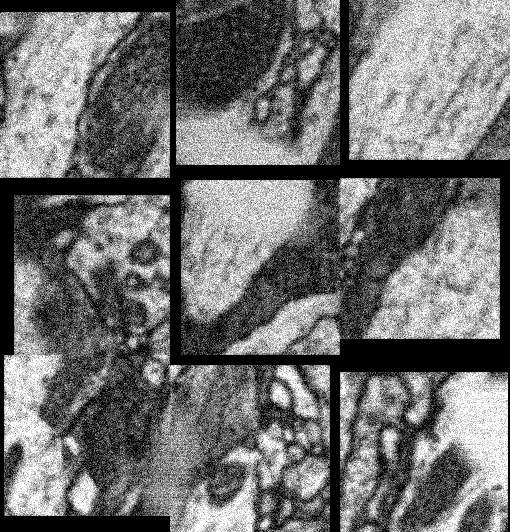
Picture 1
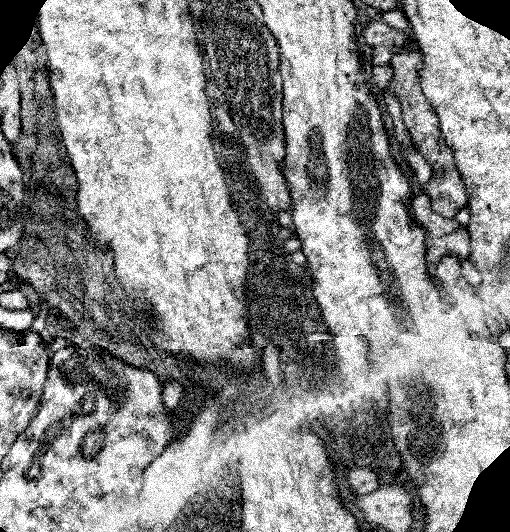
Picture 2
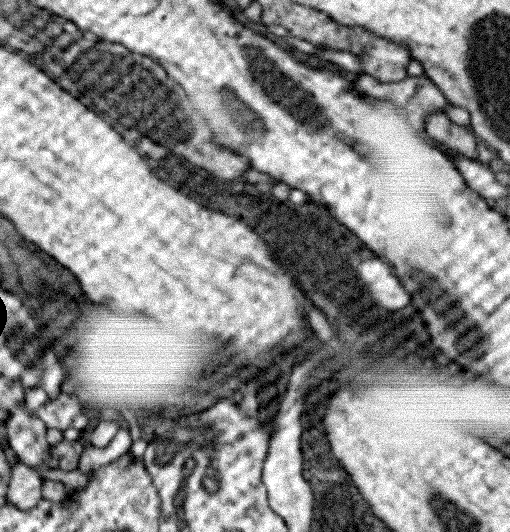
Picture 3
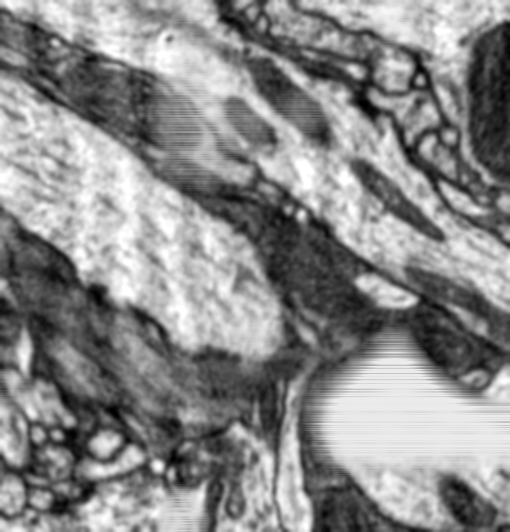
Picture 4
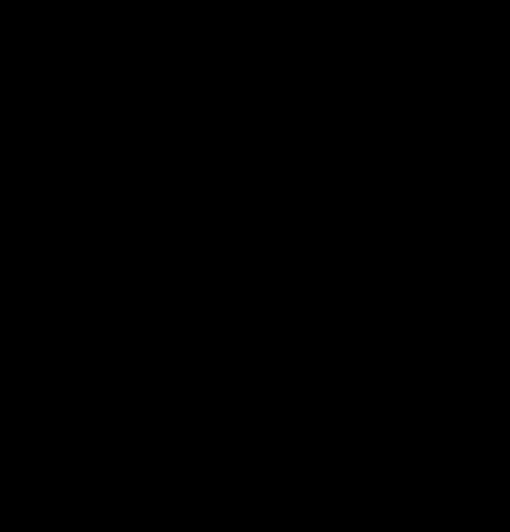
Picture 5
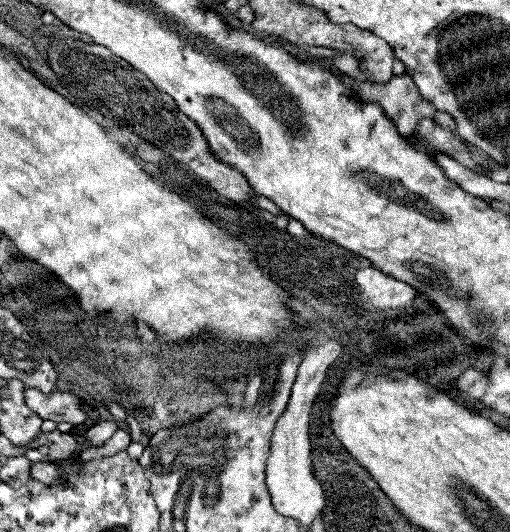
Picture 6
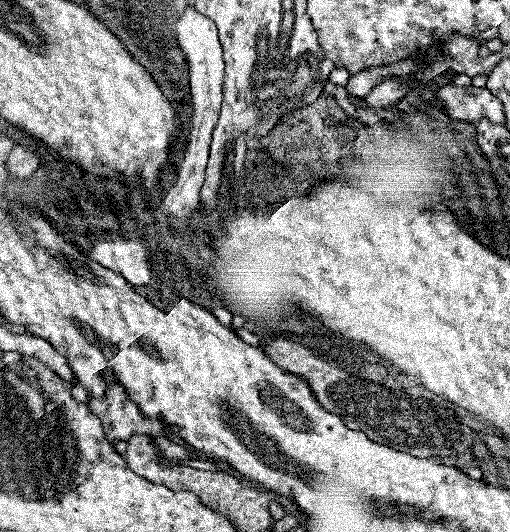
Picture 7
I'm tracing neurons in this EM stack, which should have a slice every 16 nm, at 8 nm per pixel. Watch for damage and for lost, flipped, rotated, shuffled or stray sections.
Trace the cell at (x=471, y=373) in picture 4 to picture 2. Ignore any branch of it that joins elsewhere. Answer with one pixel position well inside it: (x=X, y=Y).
(x=364, y=481)

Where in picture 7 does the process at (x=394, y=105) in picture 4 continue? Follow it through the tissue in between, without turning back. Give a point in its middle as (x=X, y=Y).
(x=120, y=417)

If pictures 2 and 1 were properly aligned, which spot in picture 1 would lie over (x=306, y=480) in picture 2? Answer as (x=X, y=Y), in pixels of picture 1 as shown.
(x=194, y=253)

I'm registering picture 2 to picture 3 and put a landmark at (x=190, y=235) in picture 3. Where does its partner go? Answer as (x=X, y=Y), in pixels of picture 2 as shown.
(x=197, y=207)

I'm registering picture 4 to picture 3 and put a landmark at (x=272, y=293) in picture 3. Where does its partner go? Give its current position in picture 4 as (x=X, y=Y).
(x=266, y=312)

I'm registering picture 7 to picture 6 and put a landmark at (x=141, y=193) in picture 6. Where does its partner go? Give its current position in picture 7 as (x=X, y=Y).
(x=384, y=332)

